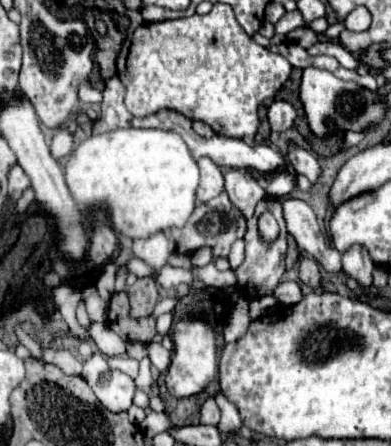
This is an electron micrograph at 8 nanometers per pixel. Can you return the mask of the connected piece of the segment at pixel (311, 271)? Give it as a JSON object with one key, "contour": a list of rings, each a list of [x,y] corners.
{"contour":[[[301,259],[301,267],[299,267],[299,279],[305,285],[311,285],[313,289],[321,287],[321,277],[319,277],[319,265],[315,259]]]}

